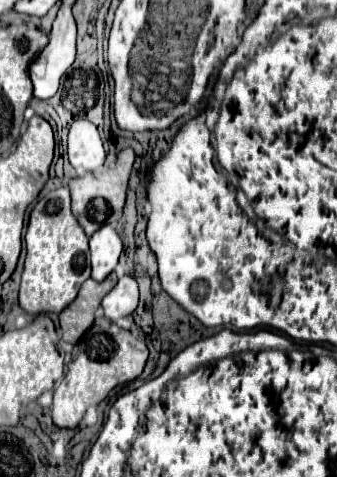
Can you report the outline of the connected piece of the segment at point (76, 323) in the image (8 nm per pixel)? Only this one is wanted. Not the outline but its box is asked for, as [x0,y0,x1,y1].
[59,274,117,344]

